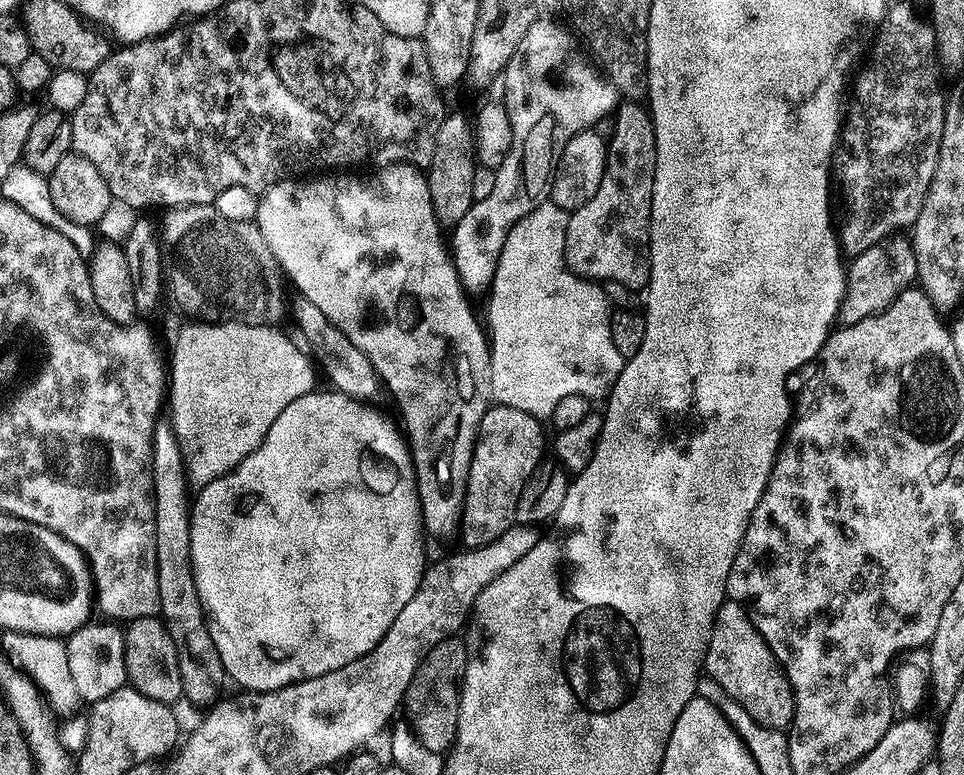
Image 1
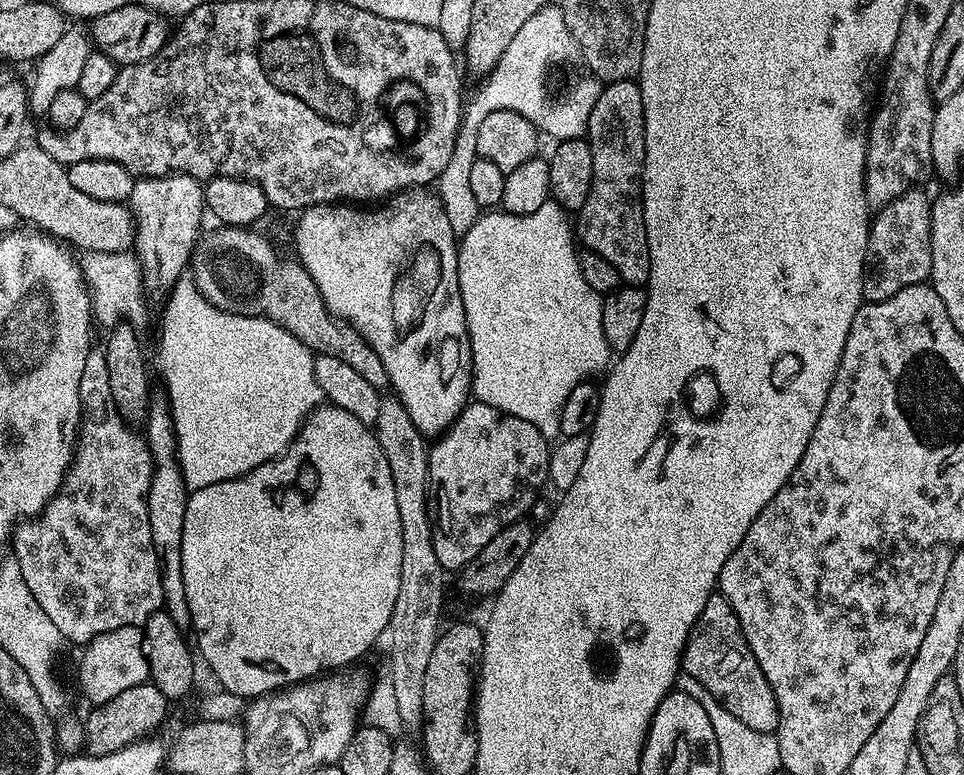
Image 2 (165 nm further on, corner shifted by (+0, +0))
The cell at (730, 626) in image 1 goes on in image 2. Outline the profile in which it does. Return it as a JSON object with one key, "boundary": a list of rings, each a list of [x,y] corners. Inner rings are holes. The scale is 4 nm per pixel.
{"boundary":[[[719,594],[712,595],[706,602],[702,614],[698,614],[684,647],[682,671],[690,674],[690,678],[698,678],[698,682],[702,682],[702,686],[706,686],[706,690],[710,690],[710,694],[714,694],[716,701],[726,710],[730,710],[730,714],[734,714],[738,722],[750,726],[750,730],[775,733],[778,726],[778,702],[774,698],[774,690],[770,682],[766,682],[766,674],[762,674],[742,634],[742,626],[726,597]]]}

